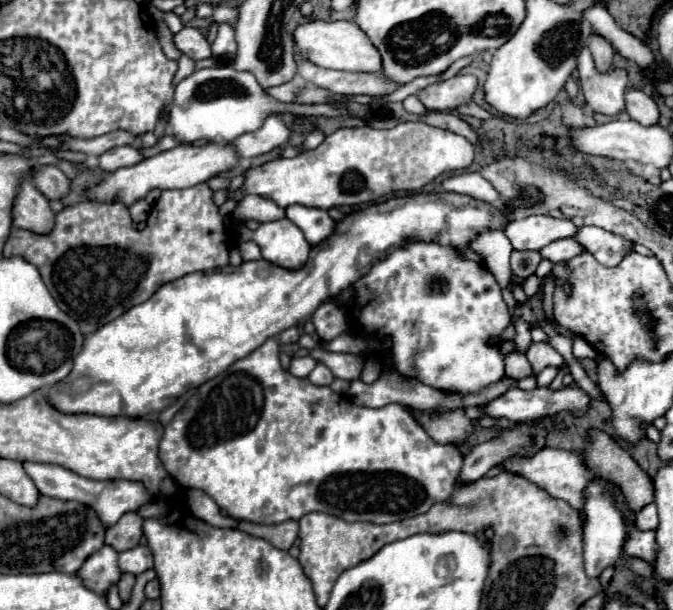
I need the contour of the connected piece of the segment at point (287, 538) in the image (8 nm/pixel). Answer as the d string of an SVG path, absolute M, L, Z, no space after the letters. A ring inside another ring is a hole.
M286 520L282 524L272 524L272 526L270 524L262 526L262 524L254 524L254 522L238 522L236 528L246 530L250 536L264 538L266 542L270 542L272 546L276 546L280 550L288 550L298 536L298 522L296 520Z

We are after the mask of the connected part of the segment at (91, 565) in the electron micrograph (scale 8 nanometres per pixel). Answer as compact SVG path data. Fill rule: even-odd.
M102 546L98 552L94 552L78 570L78 576L84 580L84 584L98 594L104 594L110 584L116 584L120 574L118 552L110 546Z

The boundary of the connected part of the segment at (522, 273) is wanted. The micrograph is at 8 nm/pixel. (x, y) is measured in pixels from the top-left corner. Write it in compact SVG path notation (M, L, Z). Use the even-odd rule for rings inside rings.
M512 252L510 258L510 268L514 268L514 274L520 278L528 278L536 272L538 264L542 262L542 256L538 256L538 252Z

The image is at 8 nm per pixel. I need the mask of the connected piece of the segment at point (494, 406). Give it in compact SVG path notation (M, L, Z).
M572 384L572 386L560 388L558 392L554 392L552 388L536 388L532 392L524 392L520 388L510 388L510 392L502 394L500 398L492 400L490 404L486 404L484 414L518 422L518 420L542 420L542 416L556 416L562 412L570 412L572 416L582 416L582 414L586 414L588 408L590 408L590 396L582 388Z

